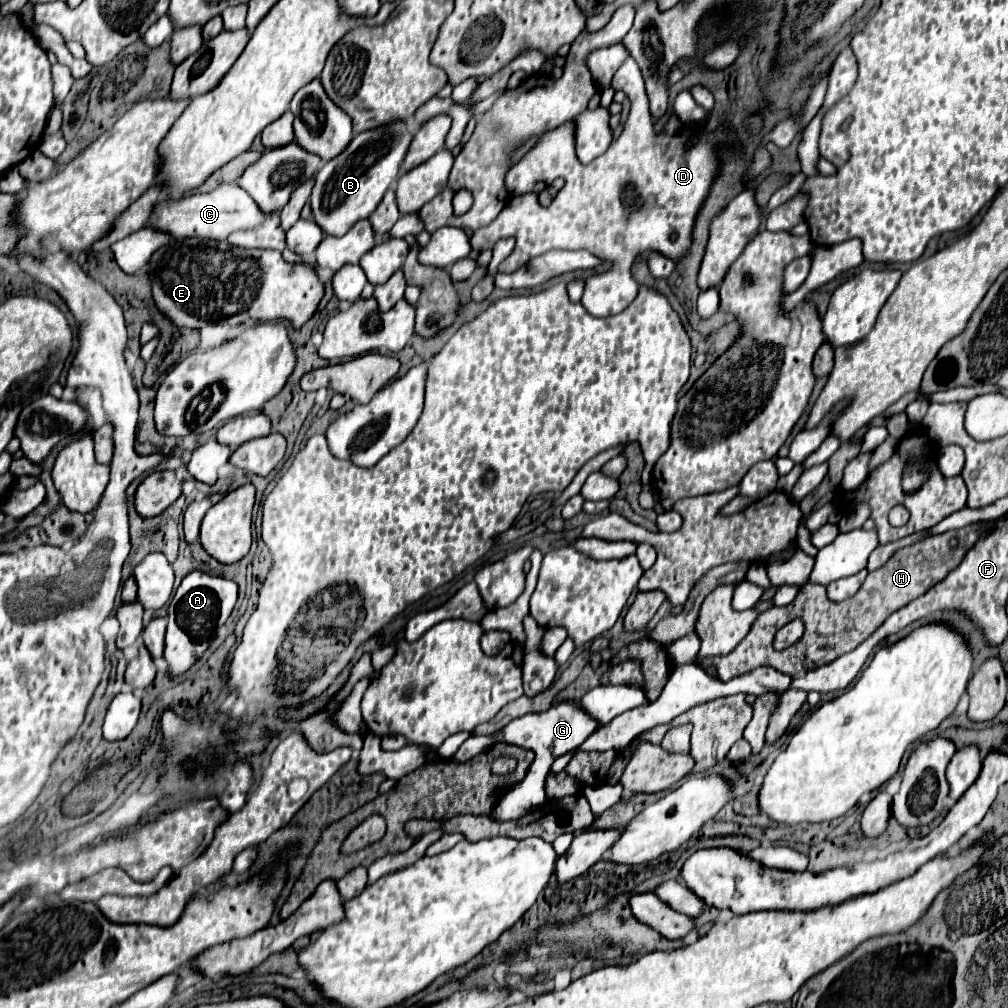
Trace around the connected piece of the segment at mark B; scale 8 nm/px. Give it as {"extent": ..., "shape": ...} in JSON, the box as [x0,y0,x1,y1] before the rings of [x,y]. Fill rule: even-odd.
{"extent":[310,122,412,236],"shape":[[[394,122],[354,136],[352,144],[316,172],[310,208],[314,222],[330,236],[344,236],[358,220],[368,218],[380,204],[384,192],[396,180],[400,164],[412,142],[412,130],[406,122]]]}

